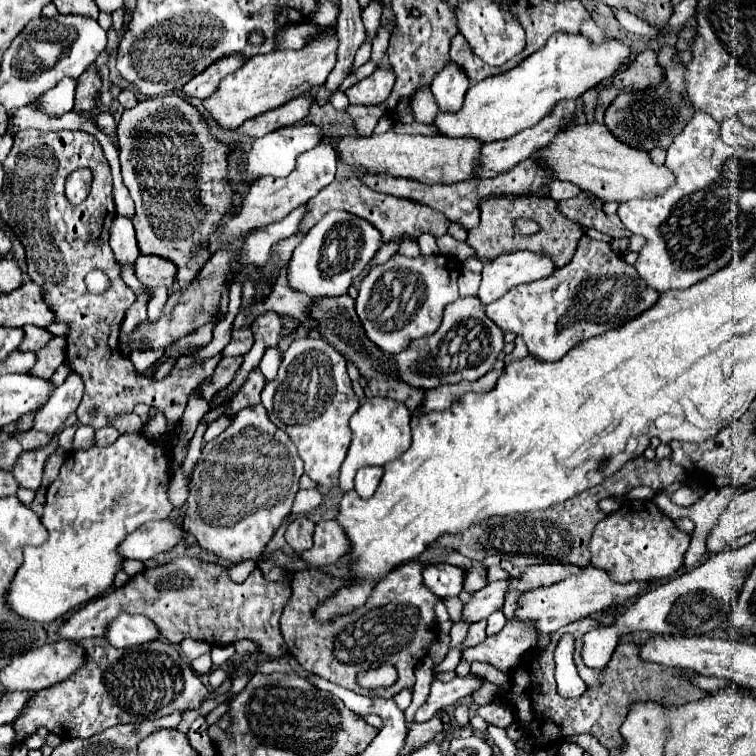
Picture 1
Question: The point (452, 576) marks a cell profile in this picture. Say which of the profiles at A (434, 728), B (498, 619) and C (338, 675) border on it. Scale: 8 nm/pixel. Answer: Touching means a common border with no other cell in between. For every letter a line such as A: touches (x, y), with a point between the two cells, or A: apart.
A: apart
B: apart
C: touches (428, 587)

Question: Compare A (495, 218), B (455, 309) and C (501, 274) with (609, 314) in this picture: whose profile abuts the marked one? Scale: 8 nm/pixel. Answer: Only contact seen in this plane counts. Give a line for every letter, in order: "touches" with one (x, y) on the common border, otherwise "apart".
A: touches (573, 254)
B: touches (491, 320)
C: touches (521, 284)

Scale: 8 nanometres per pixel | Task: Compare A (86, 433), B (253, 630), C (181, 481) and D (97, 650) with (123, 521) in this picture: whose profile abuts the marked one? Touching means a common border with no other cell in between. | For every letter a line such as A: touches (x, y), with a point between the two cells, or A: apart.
A: touches (83, 448)
B: touches (87, 602)
C: touches (167, 494)
D: apart

